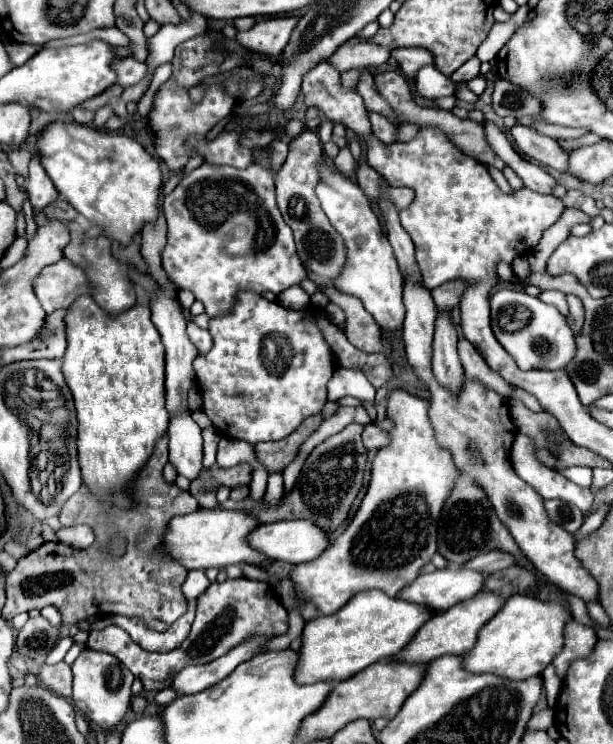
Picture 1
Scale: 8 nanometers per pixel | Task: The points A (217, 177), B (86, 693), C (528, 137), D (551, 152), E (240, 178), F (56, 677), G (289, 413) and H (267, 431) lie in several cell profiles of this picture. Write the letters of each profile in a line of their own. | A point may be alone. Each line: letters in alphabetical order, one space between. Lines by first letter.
A E
B
C D
F
G H

